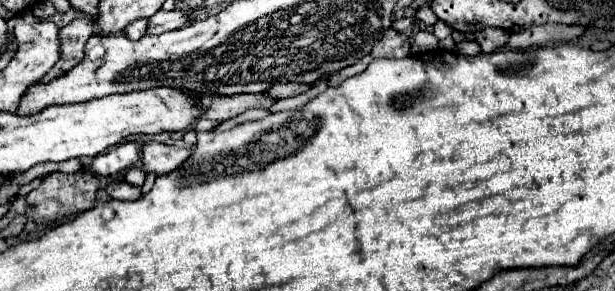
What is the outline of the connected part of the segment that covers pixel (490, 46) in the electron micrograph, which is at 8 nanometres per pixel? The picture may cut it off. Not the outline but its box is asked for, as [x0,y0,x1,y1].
[475,28,509,52]

